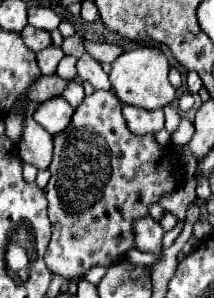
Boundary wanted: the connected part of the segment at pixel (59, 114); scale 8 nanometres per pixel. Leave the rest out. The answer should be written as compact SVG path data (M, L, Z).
M55 97L47 103L41 103L37 113L35 113L35 121L51 135L59 135L61 131L65 131L71 123L73 117L73 107L63 99L63 97Z

